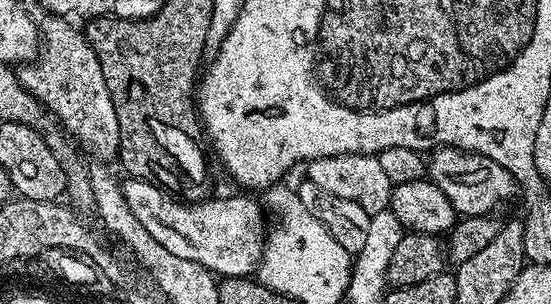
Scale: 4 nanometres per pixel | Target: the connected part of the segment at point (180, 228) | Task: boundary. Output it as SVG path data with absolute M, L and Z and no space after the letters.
M126 178L121 183L127 209L135 213L139 225L175 257L195 261L214 276L246 278L256 272L265 251L267 223L261 216L262 204L241 195L231 199L206 198L202 202L186 202L169 194L154 183L142 179Z

